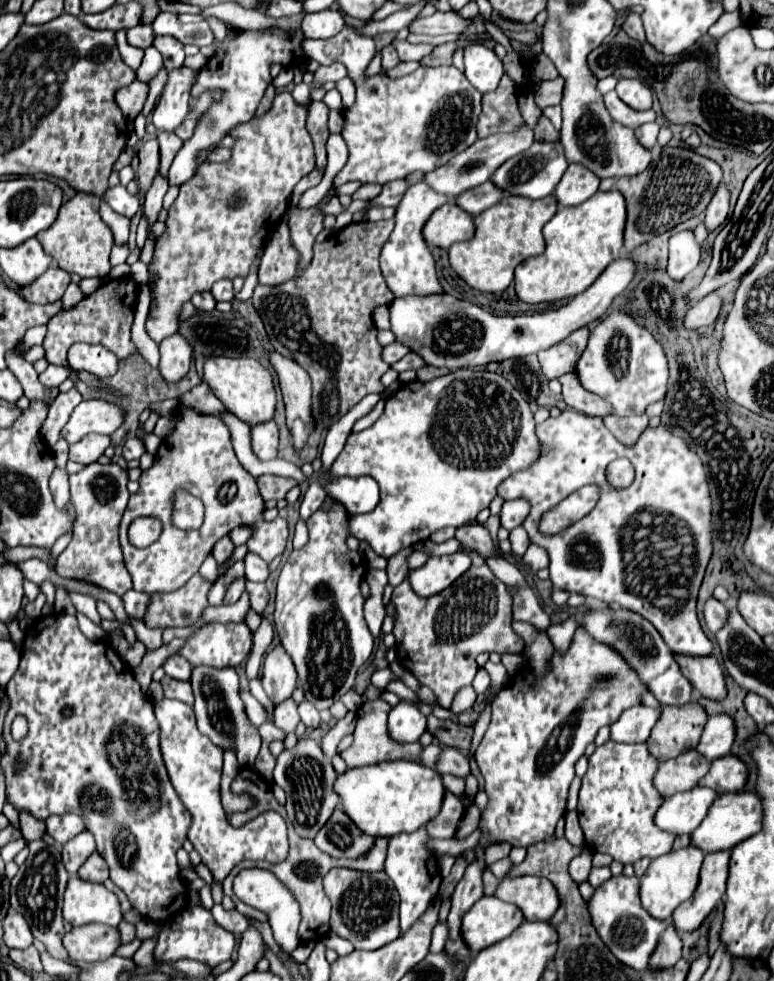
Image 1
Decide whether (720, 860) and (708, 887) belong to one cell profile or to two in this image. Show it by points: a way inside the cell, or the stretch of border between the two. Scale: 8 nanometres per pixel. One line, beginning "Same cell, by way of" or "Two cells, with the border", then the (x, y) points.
Same cell, by way of (714, 880)

